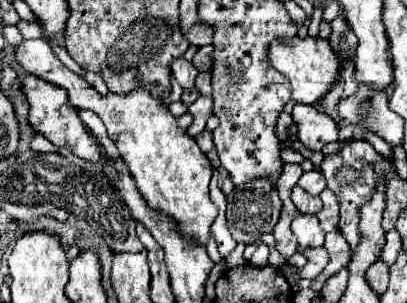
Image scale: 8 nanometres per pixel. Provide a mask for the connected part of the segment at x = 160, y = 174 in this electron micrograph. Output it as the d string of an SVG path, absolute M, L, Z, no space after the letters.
M41 38L23 40L17 46L17 62L25 72L49 84L65 88L69 94L69 104L73 108L95 112L107 126L107 136L115 142L147 204L169 214L177 222L177 230L181 236L193 238L199 244L207 244L211 224L217 216L217 208L209 198L209 182L213 176L211 162L201 152L197 142L187 134L187 130L179 128L177 118L169 112L169 106L161 96L155 96L143 84L125 94L107 92L103 96L81 76L73 74L65 64L61 64L51 46Z

